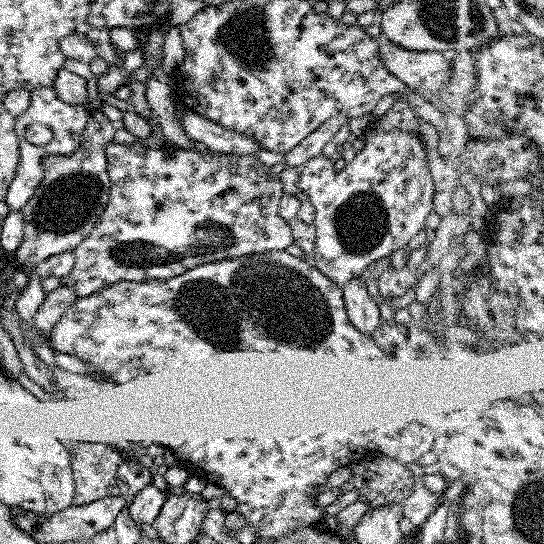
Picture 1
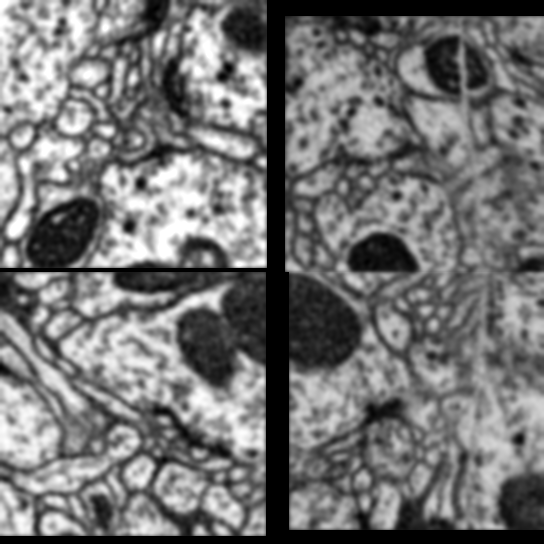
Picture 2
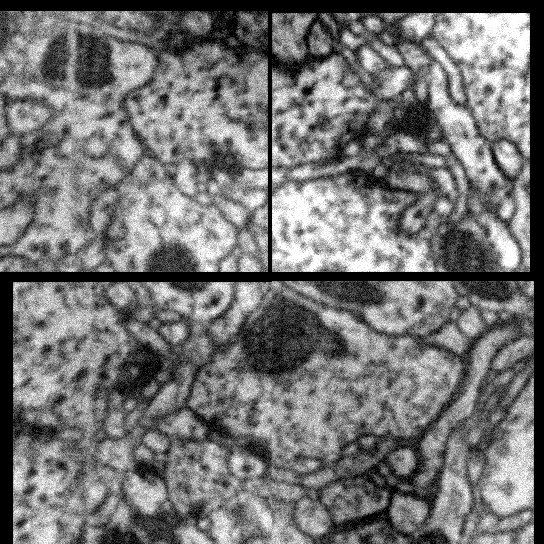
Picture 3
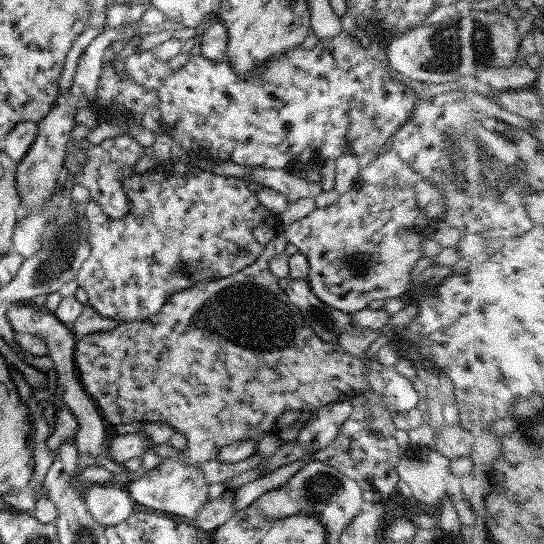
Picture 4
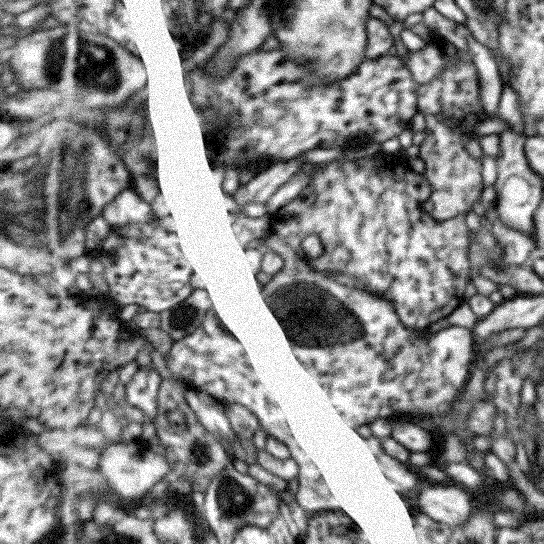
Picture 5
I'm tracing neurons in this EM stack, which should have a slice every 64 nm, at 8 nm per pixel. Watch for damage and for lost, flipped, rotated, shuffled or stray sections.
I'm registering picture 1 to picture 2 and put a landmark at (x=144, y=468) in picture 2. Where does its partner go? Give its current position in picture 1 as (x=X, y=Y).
(x=147, y=503)

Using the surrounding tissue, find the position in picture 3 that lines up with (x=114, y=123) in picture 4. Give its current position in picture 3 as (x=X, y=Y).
(x=414, y=137)

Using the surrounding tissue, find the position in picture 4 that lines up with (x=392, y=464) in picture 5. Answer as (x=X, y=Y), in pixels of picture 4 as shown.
(x=151, y=475)

